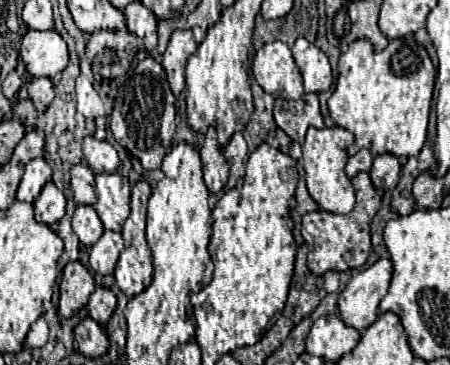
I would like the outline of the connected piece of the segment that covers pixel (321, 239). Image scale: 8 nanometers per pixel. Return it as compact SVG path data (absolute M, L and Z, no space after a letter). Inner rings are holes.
M359 172L353 178L353 188L355 188L355 208L349 214L331 214L317 210L303 216L301 234L309 246L307 266L315 276L323 276L329 270L345 272L351 268L361 268L371 252L369 224L381 206L381 198L373 188L367 172Z

